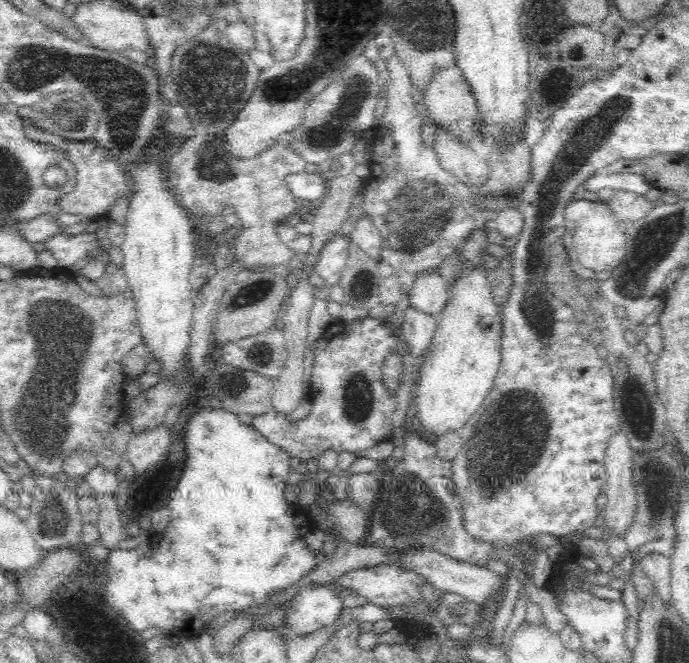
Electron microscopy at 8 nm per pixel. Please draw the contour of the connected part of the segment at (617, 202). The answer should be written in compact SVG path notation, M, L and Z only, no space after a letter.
M616 190L606 205L610 207L610 211L616 218L626 224L646 216L654 208L654 202L647 200L645 196L626 192L626 190Z

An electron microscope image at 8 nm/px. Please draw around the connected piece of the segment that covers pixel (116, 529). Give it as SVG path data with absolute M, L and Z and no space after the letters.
M116 495L97 497L96 501L99 504L98 539L102 546L110 549L110 552L115 551L120 540L125 537Z

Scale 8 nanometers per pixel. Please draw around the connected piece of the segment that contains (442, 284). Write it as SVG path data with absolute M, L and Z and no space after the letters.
M438 272L420 274L408 295L412 307L437 317L449 299L449 282Z

